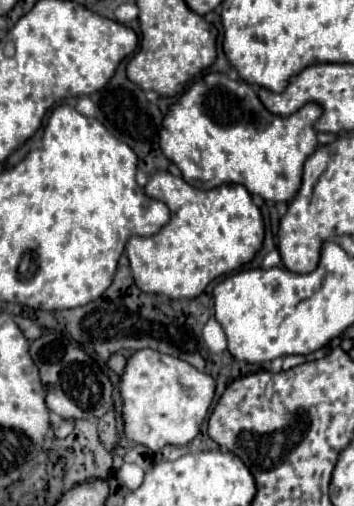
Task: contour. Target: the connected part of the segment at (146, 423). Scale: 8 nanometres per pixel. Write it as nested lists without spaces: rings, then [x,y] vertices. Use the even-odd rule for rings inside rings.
[[[142,348],[126,360],[124,374],[120,376],[120,396],[124,436],[130,442],[150,450],[160,450],[168,444],[184,446],[198,434],[208,416],[214,398],[214,380],[180,358]]]

